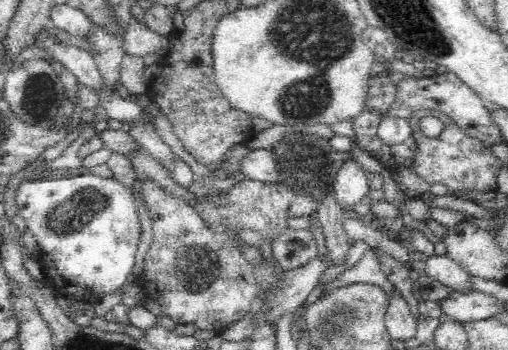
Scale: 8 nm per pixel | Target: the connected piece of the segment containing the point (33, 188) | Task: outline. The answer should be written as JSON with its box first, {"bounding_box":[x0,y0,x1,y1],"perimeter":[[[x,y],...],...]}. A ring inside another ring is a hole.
{"bounding_box":[16,173,142,304],"perimeter":[[[91,173],[21,182],[16,190],[18,219],[23,229],[30,230],[36,237],[40,251],[37,260],[41,264],[44,281],[52,285],[59,296],[74,302],[95,304],[126,281],[136,262],[142,238],[142,224],[134,201],[130,189],[120,181]]]}

